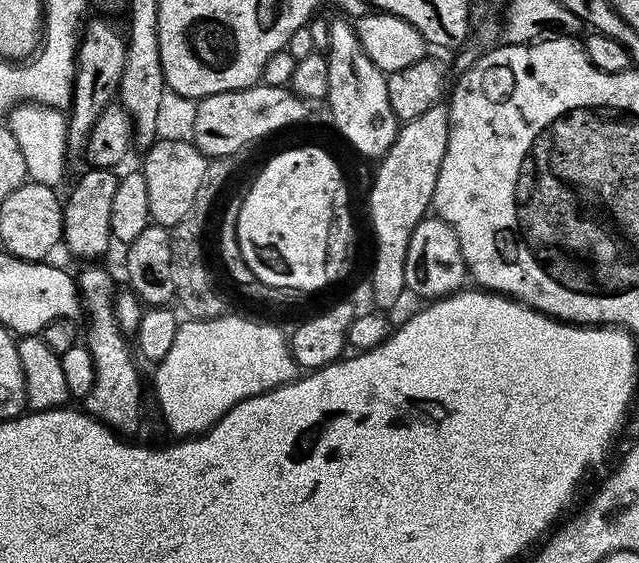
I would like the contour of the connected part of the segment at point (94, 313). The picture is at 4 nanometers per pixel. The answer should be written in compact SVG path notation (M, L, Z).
M85 266L76 277L84 311L89 312L89 340L87 347L95 362L95 386L83 397L84 411L114 432L133 438L141 428L141 376L133 361L134 349L126 334L121 331L114 308L115 287L109 272L101 266Z

